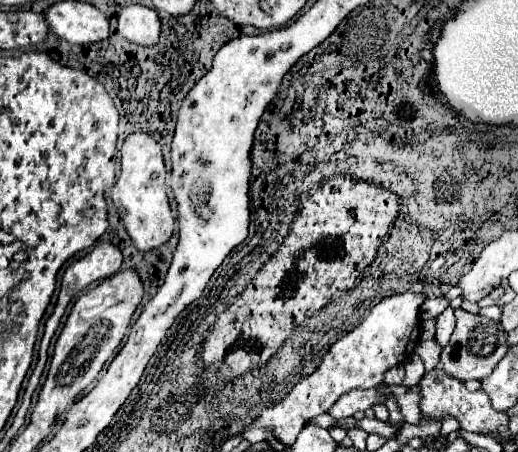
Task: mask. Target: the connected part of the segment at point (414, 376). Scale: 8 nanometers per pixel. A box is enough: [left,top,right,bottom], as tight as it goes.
[403,355,425,387]

